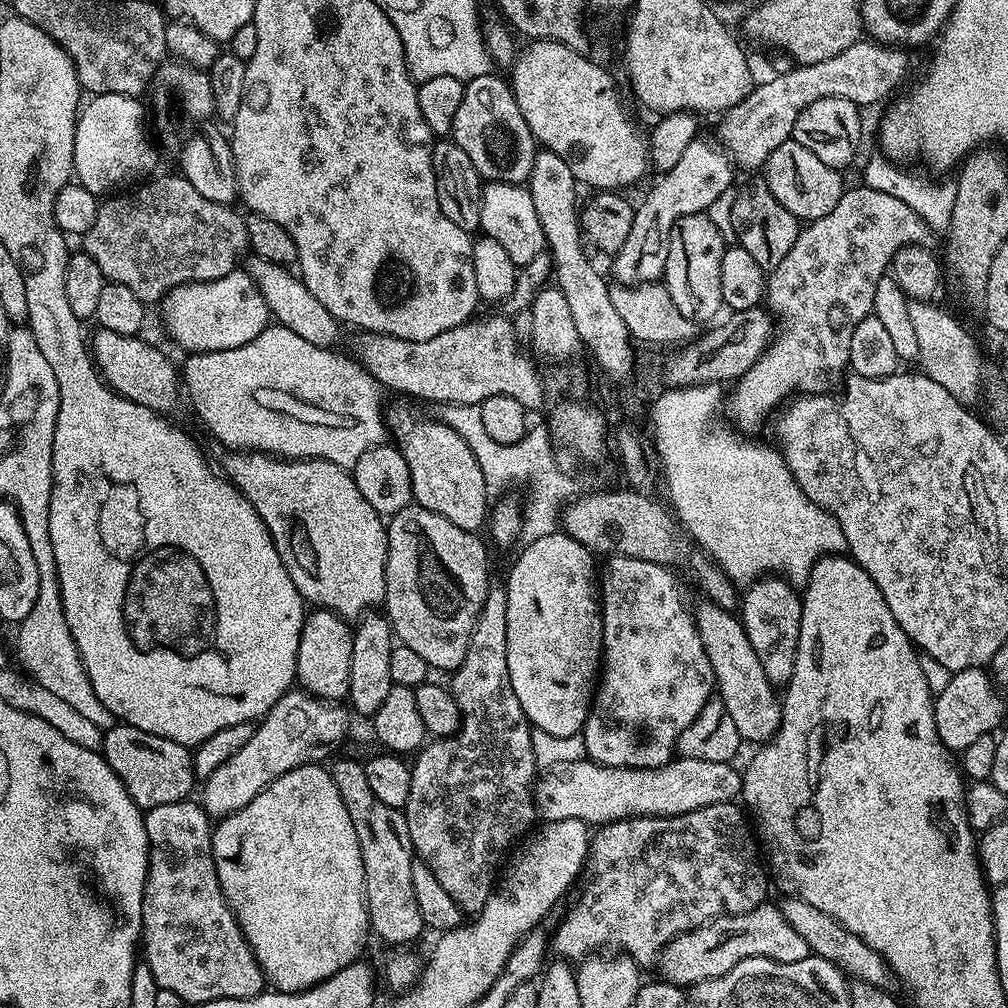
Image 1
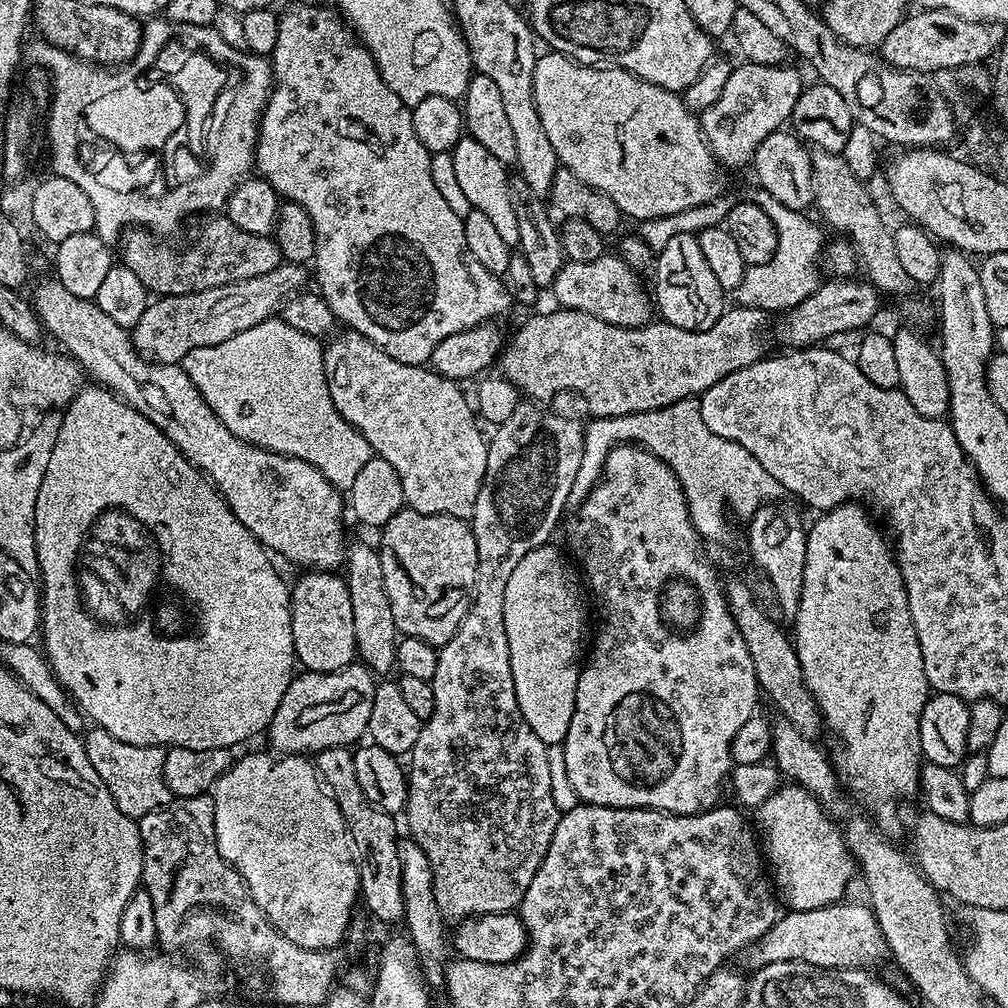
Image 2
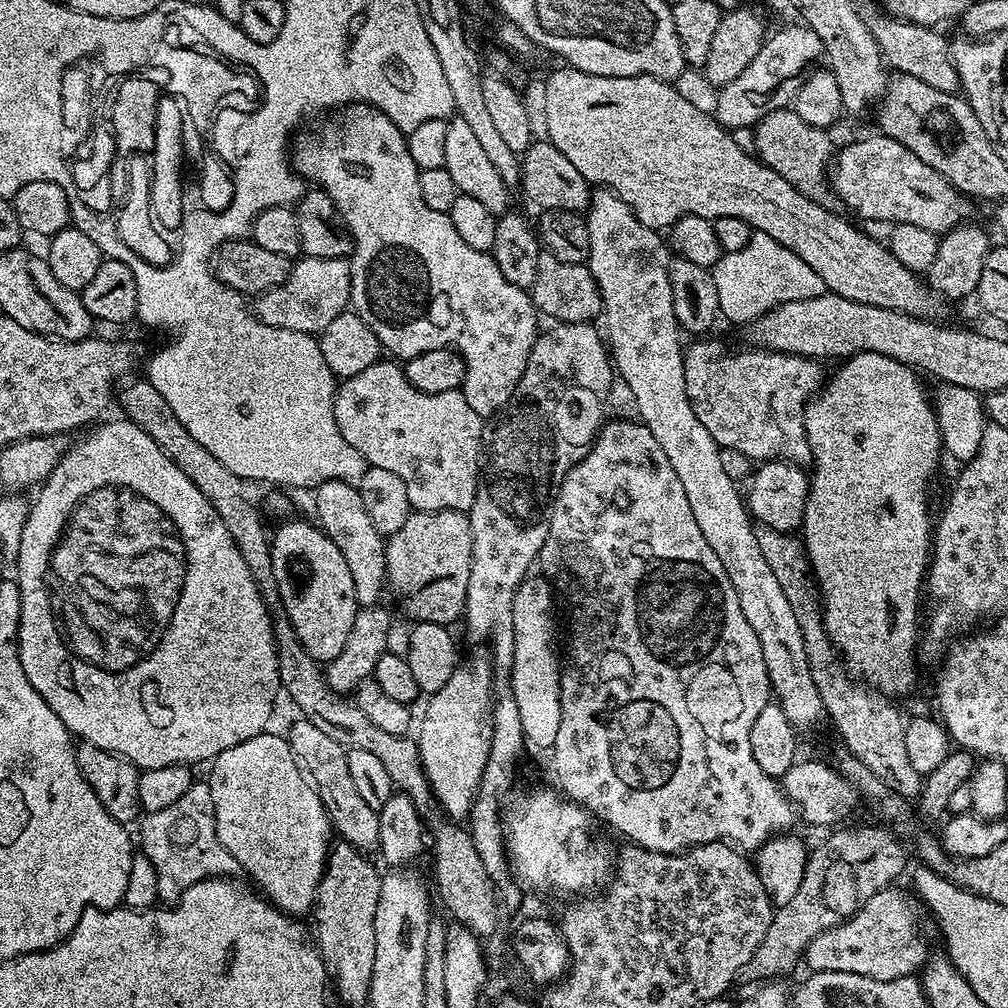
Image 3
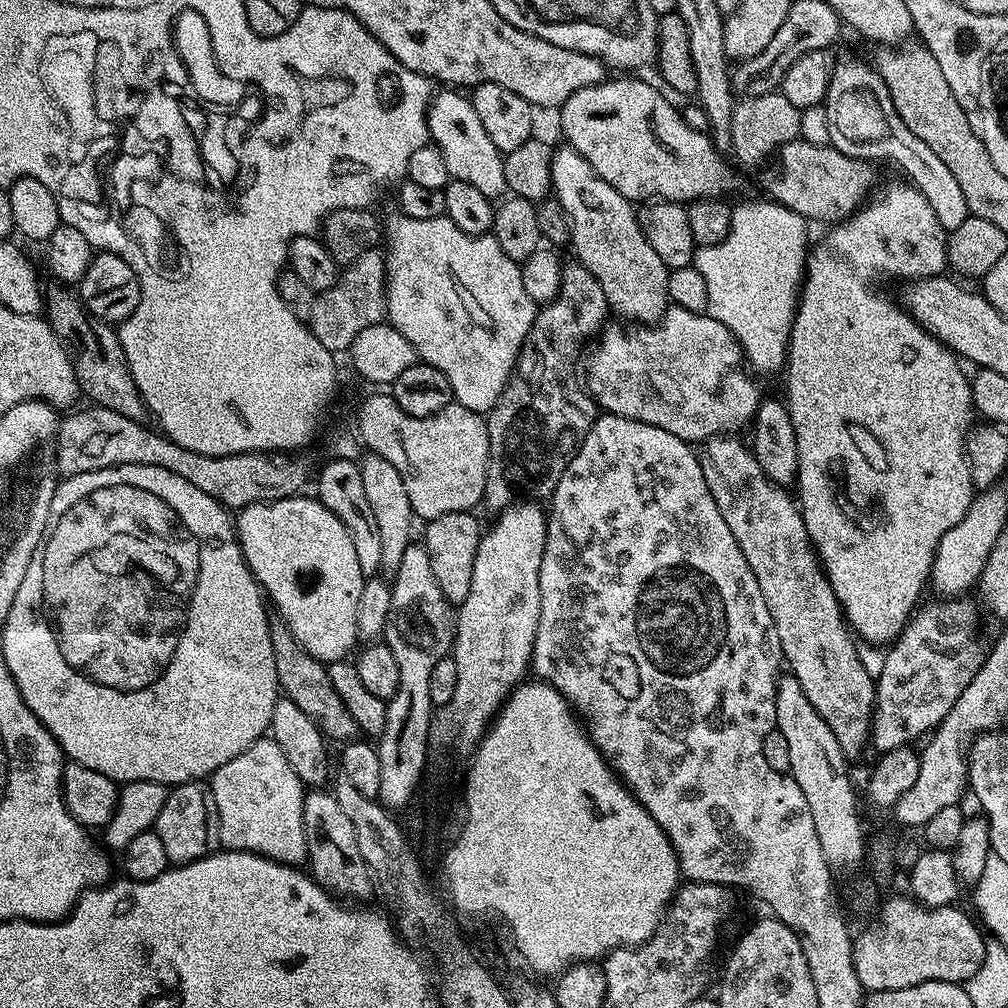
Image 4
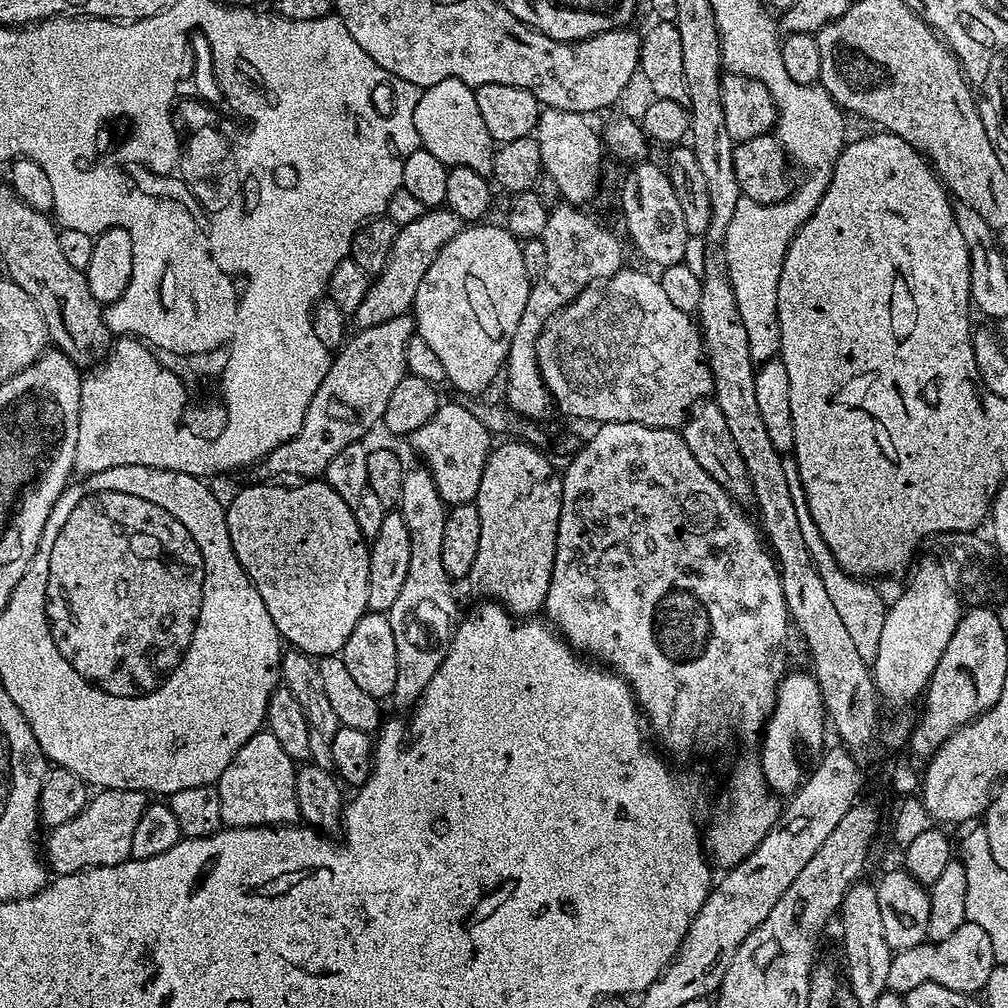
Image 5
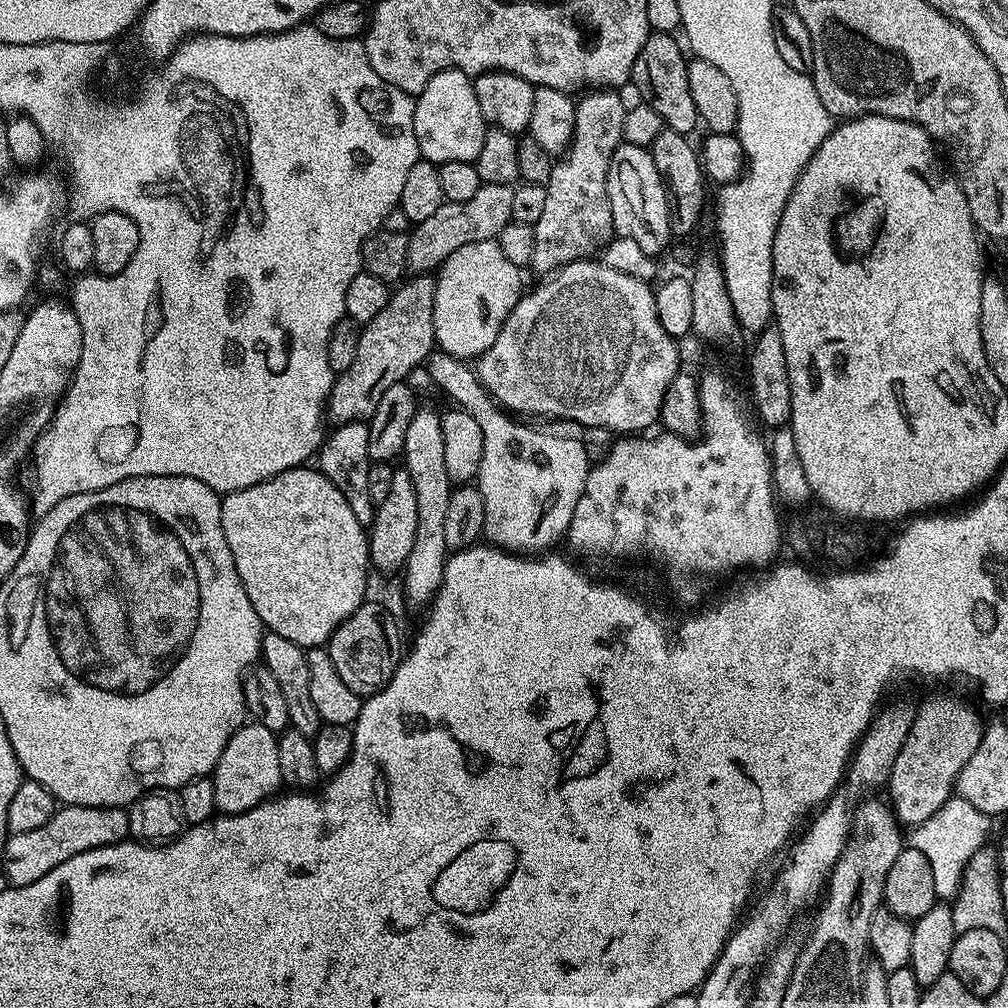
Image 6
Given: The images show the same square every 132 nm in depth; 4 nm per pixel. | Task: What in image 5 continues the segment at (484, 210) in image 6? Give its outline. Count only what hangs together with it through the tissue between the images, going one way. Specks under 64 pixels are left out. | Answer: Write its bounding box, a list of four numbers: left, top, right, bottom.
[354,206,461,330]

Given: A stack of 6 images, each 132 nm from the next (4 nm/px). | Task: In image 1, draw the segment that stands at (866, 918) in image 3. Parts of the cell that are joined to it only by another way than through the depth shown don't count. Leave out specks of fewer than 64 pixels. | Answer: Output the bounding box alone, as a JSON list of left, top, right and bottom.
[658,902,810,986]

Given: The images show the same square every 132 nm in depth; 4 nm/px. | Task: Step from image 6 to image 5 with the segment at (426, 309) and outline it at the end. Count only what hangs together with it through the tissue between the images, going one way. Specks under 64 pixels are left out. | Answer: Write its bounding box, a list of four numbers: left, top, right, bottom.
[258,314,416,482]

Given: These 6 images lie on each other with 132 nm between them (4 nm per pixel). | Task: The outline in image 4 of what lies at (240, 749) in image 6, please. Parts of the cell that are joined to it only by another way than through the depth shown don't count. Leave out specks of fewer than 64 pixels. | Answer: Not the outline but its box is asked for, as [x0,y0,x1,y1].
[210,738,306,864]

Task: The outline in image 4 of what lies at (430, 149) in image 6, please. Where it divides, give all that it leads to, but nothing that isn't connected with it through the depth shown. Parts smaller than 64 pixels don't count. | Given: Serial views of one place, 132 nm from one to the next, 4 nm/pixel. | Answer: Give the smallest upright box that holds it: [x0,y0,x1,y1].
[428,90,508,202]

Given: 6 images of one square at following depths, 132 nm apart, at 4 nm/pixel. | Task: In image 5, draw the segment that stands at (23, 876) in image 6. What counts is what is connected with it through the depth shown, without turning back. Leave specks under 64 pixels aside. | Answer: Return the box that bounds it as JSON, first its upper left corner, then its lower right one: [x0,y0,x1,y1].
[42,789,149,876]

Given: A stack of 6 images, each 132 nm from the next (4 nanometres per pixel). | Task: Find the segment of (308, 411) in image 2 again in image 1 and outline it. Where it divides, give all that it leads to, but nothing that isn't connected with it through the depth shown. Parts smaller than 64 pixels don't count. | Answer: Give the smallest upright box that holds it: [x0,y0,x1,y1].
[182,326,386,470]

